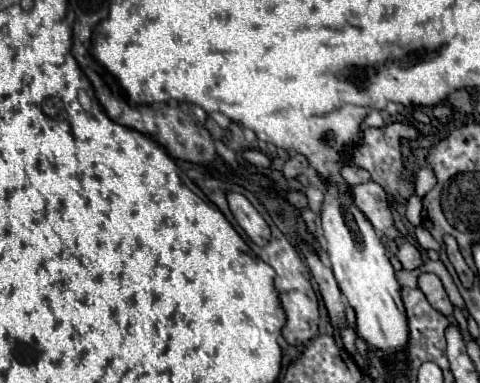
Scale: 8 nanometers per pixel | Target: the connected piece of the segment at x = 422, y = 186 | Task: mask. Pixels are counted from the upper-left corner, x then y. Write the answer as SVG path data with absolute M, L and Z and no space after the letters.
M430 166L420 168L416 174L416 194L418 196L428 194L428 190L432 190L434 184L436 184L436 176L432 174L432 168Z

